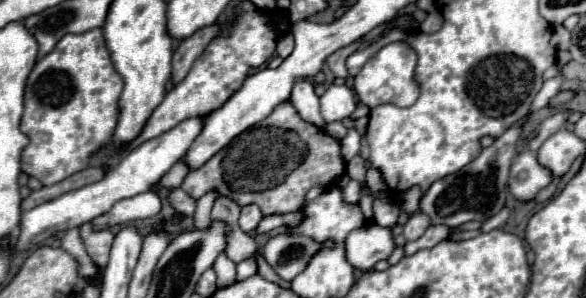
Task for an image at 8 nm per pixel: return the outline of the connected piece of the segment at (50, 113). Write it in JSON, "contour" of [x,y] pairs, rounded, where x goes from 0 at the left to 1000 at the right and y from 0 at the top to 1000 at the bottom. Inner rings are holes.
{"contour":[[[157,97],[137,117],[126,111],[109,117],[96,144],[92,171],[58,218],[44,279],[41,386],[38,386],[34,440],[48,453],[51,487],[38,507],[38,574],[51,594],[61,594],[72,621],[92,621],[147,567],[154,554],[154,513],[174,500],[191,466],[205,386],[201,339],[205,339],[208,292],[212,272],[191,218],[174,97]]]}

